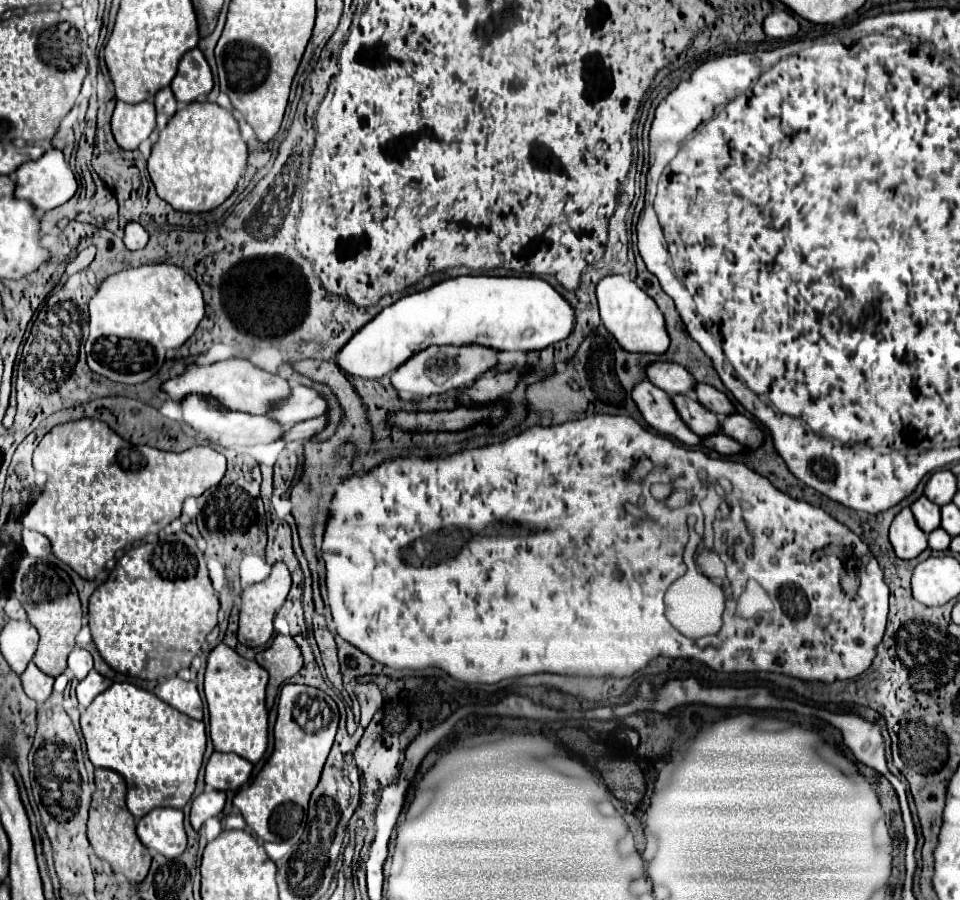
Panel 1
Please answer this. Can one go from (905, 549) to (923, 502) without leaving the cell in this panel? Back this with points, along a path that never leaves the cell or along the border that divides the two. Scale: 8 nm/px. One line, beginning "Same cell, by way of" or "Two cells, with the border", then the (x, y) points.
Two cells, with the border (910, 507), (918, 527), (928, 534)

